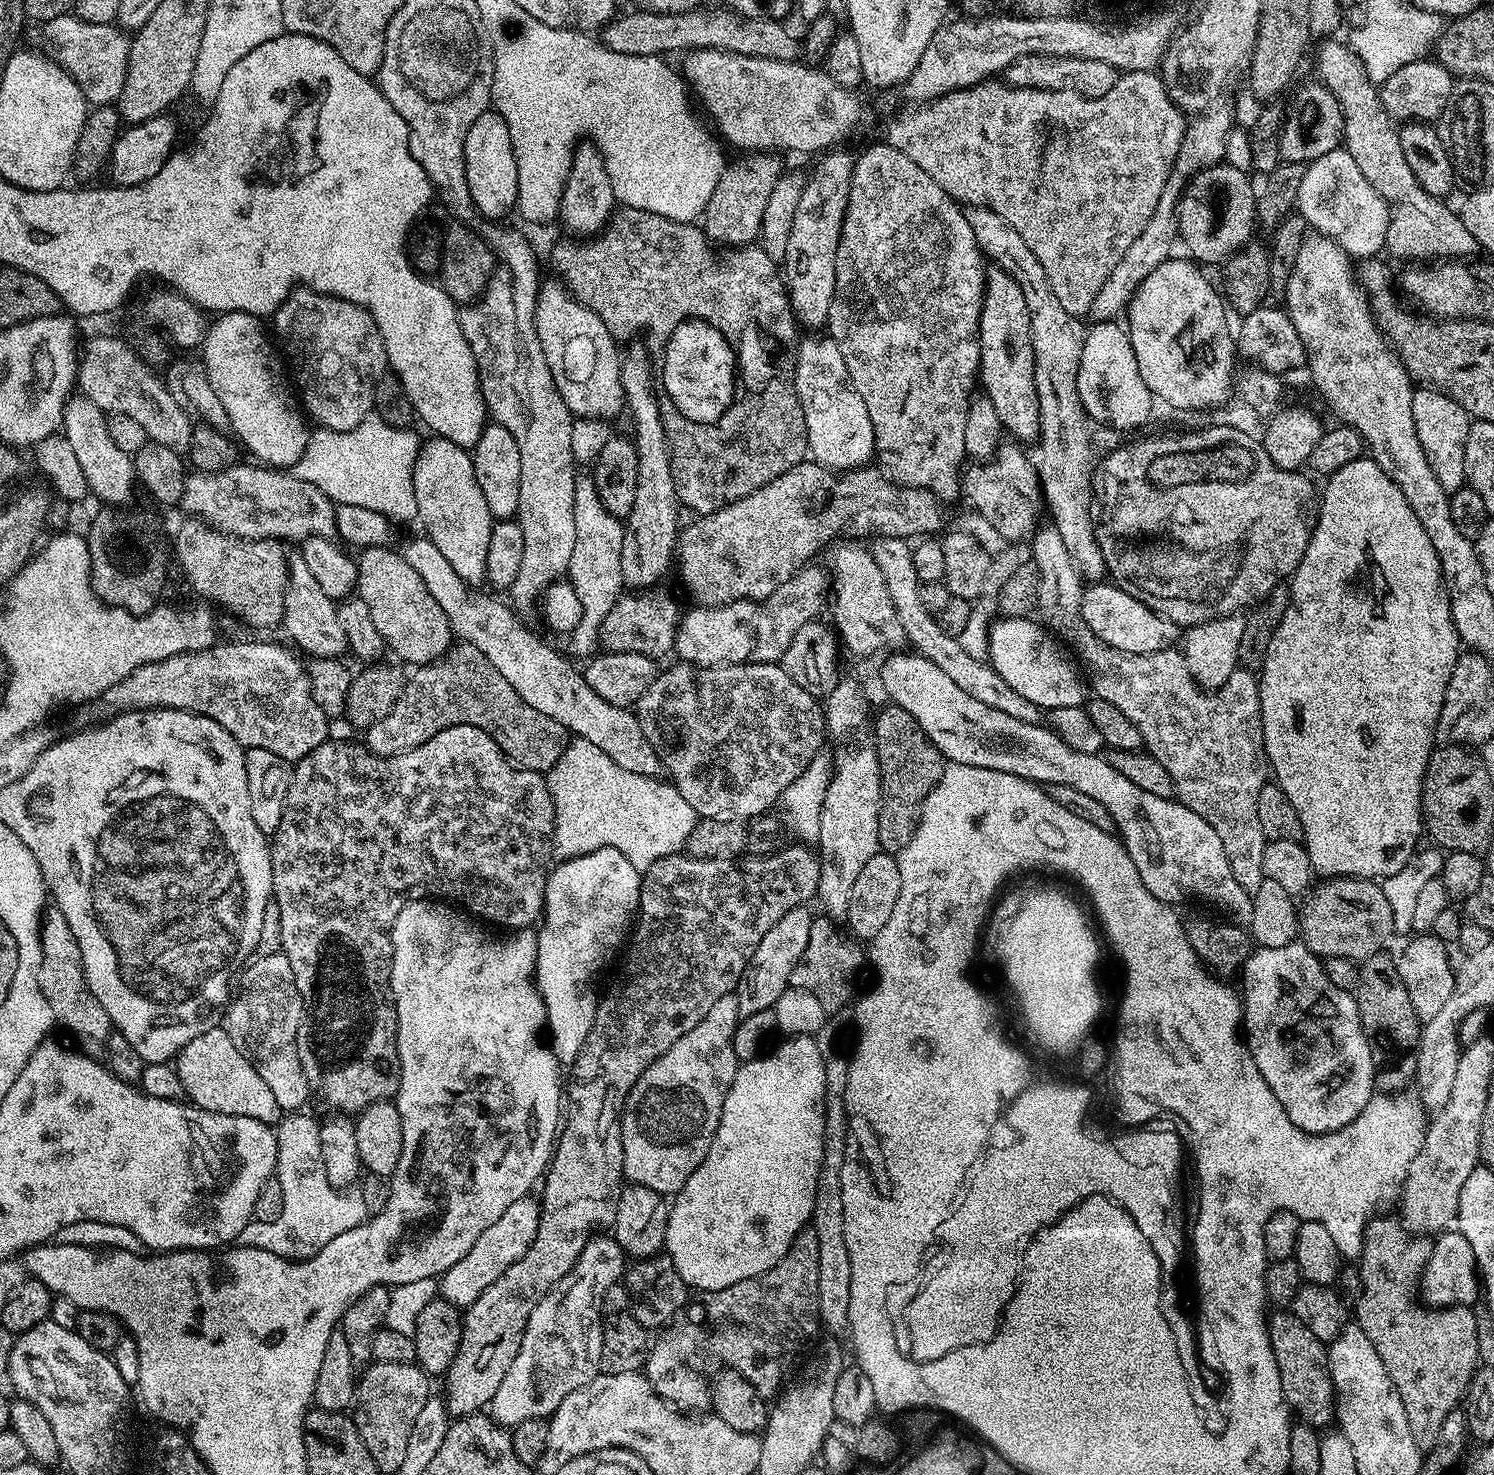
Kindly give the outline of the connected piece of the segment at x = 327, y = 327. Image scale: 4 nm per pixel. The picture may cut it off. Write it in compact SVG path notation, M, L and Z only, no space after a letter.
M301 286L278 306L270 324L276 327L275 339L284 343L287 367L296 371L294 388L303 411L321 428L354 430L373 411L376 384L388 368L382 334L371 314L362 306Z

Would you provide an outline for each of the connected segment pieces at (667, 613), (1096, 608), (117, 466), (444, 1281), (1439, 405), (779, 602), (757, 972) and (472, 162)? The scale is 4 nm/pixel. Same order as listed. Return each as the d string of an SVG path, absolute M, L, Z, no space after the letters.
M653 586L639 594L622 594L602 622L599 647L614 654L642 654L661 658L676 647L676 631L681 615L682 608L676 605L675 598L664 586Z
M1092 582L1085 587L1082 618L1086 626L1090 626L1090 630L1094 630L1102 642L1106 642L1106 646L1114 646L1114 650L1130 654L1163 652L1164 649L1173 647L1178 640L1177 624L1150 610L1150 606L1143 604L1137 596L1126 594L1126 590L1111 582Z
M76 394L69 399L64 407L62 435L69 440L75 451L79 465L86 476L89 493L97 496L104 506L128 506L133 502L132 491L137 491L136 465L133 457L118 448L110 436L108 419L105 409L99 408L90 398Z
M525 1198L511 1204L503 1212L502 1218L494 1221L479 1236L478 1242L470 1246L470 1254L466 1254L462 1262L454 1262L454 1266L450 1266L450 1270L439 1277L439 1295L458 1309L469 1308L478 1294L482 1294L482 1290L490 1286L490 1282L498 1282L498 1278L502 1278L502 1274L506 1274L506 1270L514 1266L514 1262L518 1262L518 1258L526 1254L526 1250L530 1250L530 1242L534 1242L539 1221L540 1206L535 1199L532 1201L532 1198Z
M1420 386L1413 391L1412 409L1414 410L1414 430L1418 430L1418 442L1422 442L1422 450L1426 454L1426 462L1430 462L1430 470L1434 470L1438 482L1442 482L1442 490L1446 490L1449 494L1457 492L1466 484L1463 446L1466 445L1467 430L1470 423L1468 411L1458 402L1454 402L1454 398L1450 398L1439 388L1431 386Z
M805 566L795 572L774 594L770 594L759 605L756 613L756 637L752 647L751 659L757 664L775 664L783 661L786 646L794 642L794 634L802 630L802 626L813 623L820 611L825 611L826 597L830 592L830 576L820 568Z
M801 906L782 914L770 930L766 930L766 938L758 942L754 954L748 956L746 966L736 983L735 995L738 998L738 1010L741 1017L758 1014L758 1010L773 1008L782 998L784 991L790 987L790 974L794 974L794 966L798 966L798 958L802 958L802 950L806 950L806 941L810 938L810 926L814 919L807 907Z
M483 112L470 126L464 147L466 182L470 186L470 198L481 217L496 222L516 207L518 198L518 162L514 158L514 146L510 146L510 130L499 112Z

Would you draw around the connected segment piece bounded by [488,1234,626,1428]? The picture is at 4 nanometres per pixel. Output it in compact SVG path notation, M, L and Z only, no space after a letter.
M604 1234L593 1235L586 1242L570 1274L564 1275L531 1311L522 1346L488 1407L501 1427L513 1428L530 1418L551 1417L566 1394L588 1385L601 1373L604 1298L623 1277L626 1257L615 1235L600 1235Z

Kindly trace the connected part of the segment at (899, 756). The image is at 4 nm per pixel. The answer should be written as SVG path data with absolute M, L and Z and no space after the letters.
M894 703L887 707L874 716L874 743L880 767L878 842L883 851L898 854L908 845L910 838L914 838L926 798L942 778L946 761L938 746L930 742L922 726L918 726L906 710Z

